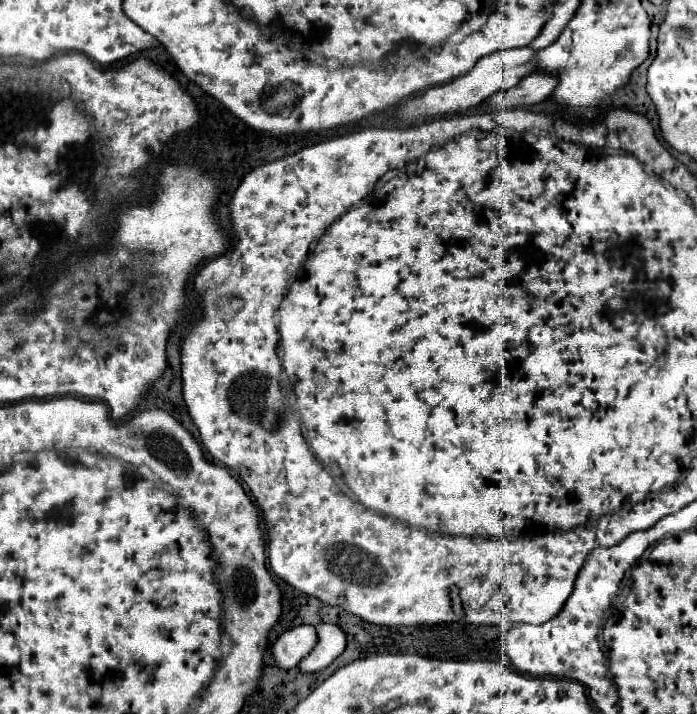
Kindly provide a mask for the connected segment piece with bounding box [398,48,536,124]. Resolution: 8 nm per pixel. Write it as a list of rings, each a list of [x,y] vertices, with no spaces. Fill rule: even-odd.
[[[530,48],[502,50],[502,52],[496,52],[492,56],[484,56],[484,58],[480,58],[476,62],[476,66],[468,74],[464,74],[464,76],[444,84],[444,86],[434,86],[434,88],[426,90],[422,96],[410,98],[398,110],[398,118],[404,120],[406,124],[414,124],[420,118],[442,116],[442,114],[456,114],[456,112],[464,112],[464,110],[472,108],[472,106],[478,106],[482,100],[486,100],[494,92],[504,90],[504,88],[512,88],[512,86],[518,84],[518,80],[522,76],[532,74],[534,72],[534,58],[536,58],[536,52],[530,50]]]

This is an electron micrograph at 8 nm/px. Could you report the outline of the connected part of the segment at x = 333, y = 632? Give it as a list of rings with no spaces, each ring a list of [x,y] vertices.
[[[316,624],[316,648],[298,664],[300,672],[320,672],[338,658],[346,648],[346,636],[336,624]]]

